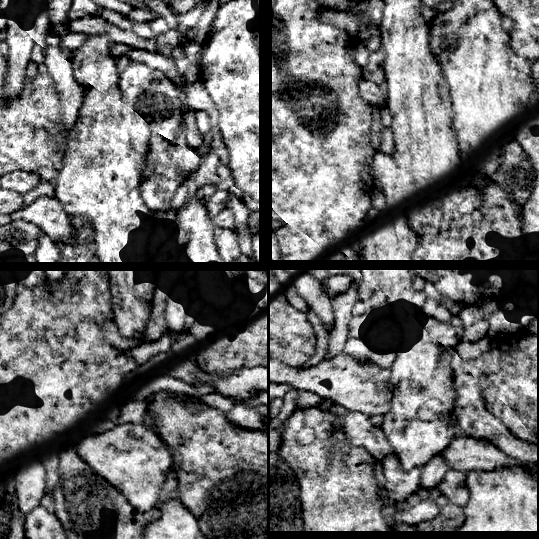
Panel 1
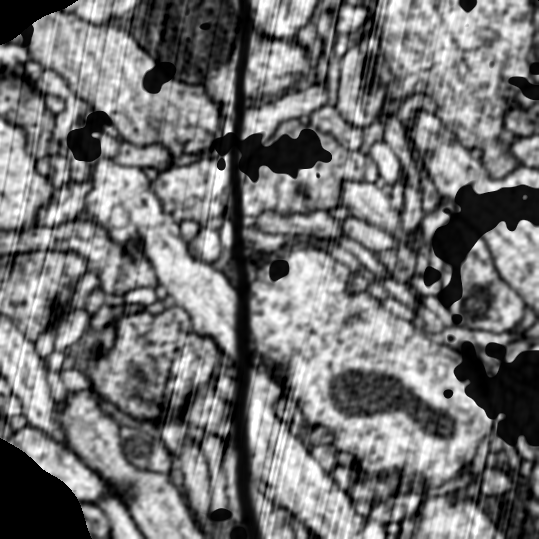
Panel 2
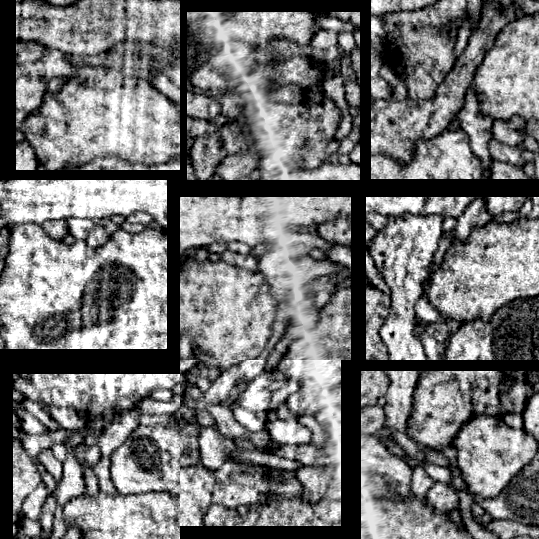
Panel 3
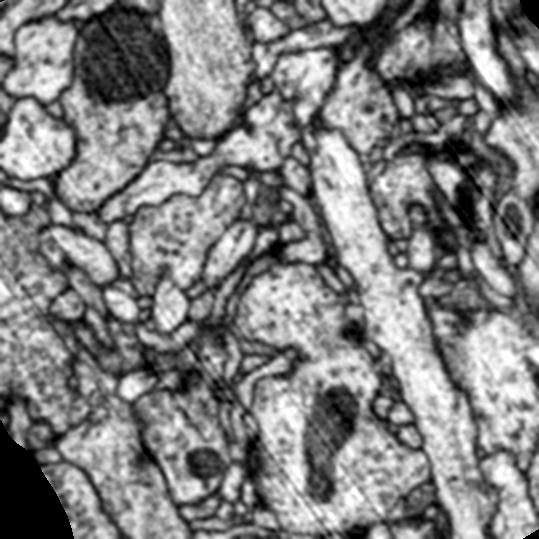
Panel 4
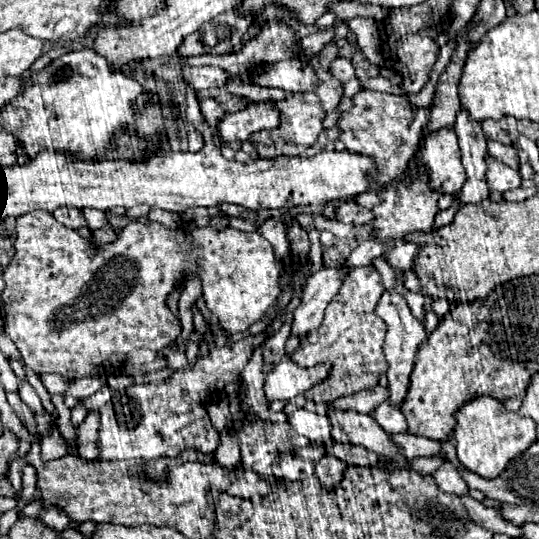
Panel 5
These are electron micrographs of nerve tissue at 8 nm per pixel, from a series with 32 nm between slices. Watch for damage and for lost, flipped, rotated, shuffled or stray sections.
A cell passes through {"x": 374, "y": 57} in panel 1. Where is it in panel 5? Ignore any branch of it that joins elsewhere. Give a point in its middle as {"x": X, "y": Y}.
{"x": 95, "y": 221}

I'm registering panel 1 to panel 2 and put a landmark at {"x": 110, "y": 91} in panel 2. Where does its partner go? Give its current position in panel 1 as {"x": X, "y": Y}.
{"x": 354, "y": 508}

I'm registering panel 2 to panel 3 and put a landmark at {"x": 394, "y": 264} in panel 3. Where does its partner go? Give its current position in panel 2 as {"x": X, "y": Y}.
{"x": 213, "y": 192}

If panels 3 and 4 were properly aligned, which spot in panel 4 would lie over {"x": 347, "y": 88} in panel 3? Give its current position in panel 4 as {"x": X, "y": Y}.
{"x": 429, "y": 125}

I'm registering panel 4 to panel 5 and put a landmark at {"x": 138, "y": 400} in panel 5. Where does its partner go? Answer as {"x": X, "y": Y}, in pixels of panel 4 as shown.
{"x": 214, "y": 448}

